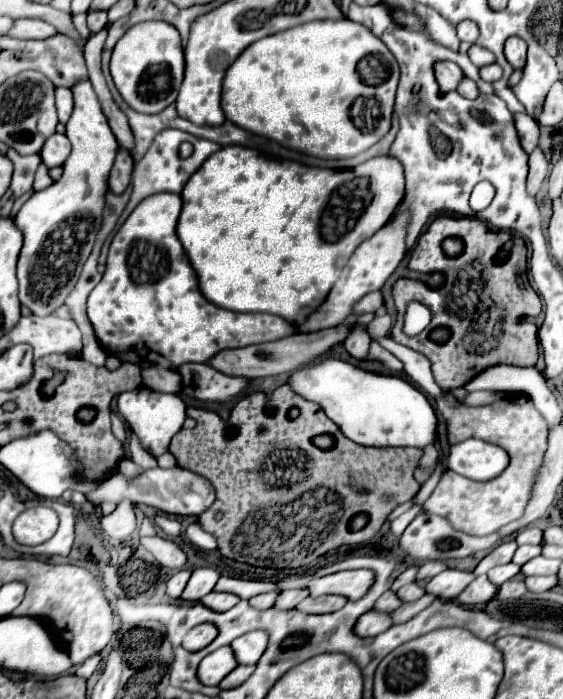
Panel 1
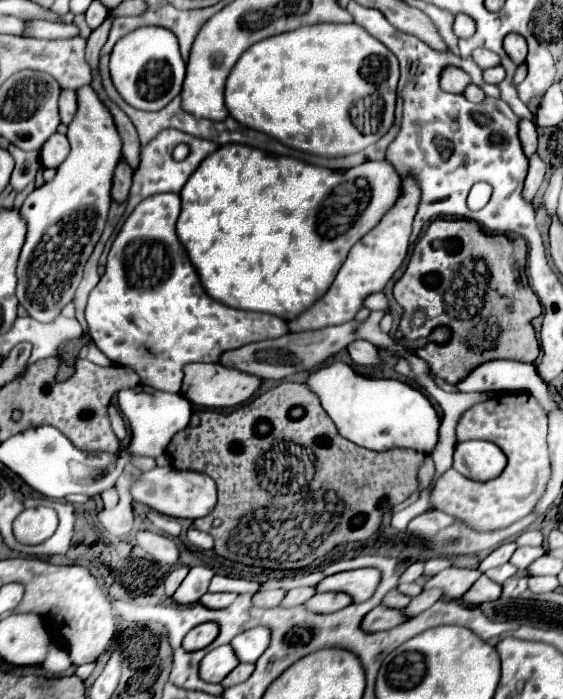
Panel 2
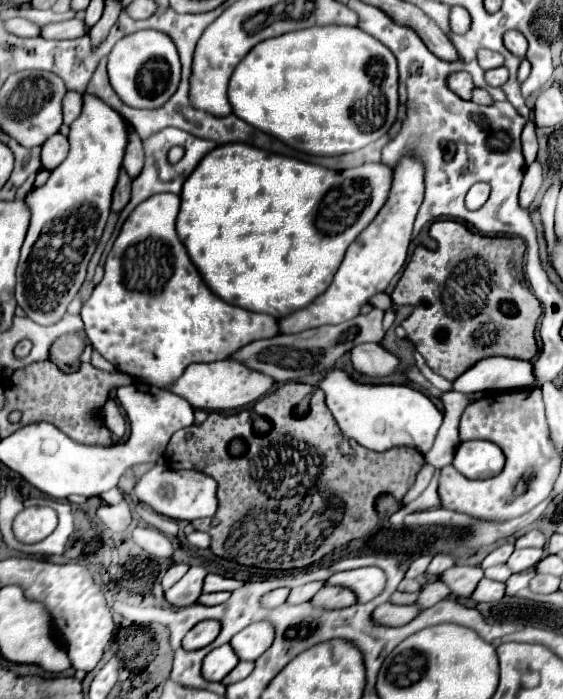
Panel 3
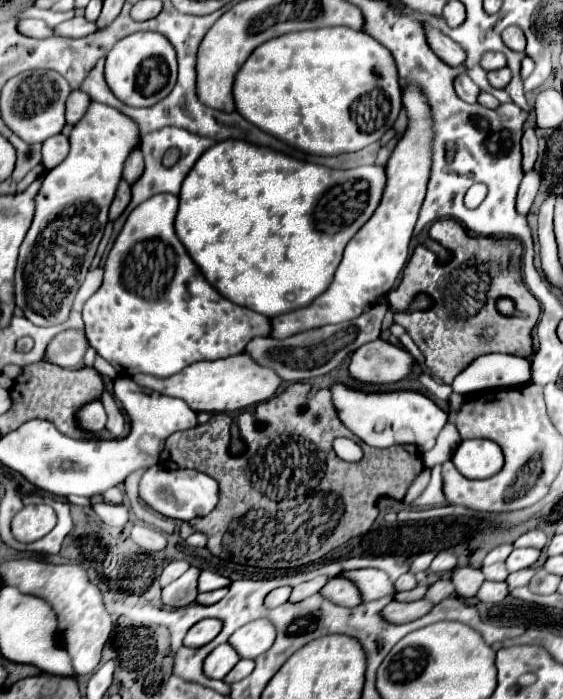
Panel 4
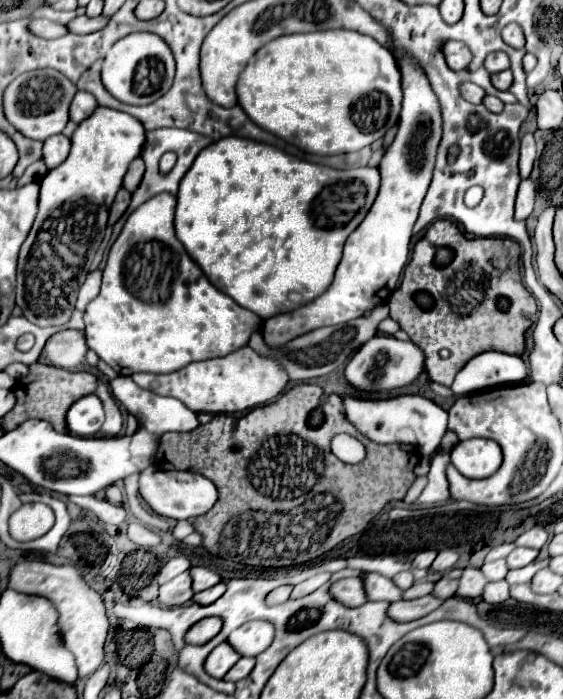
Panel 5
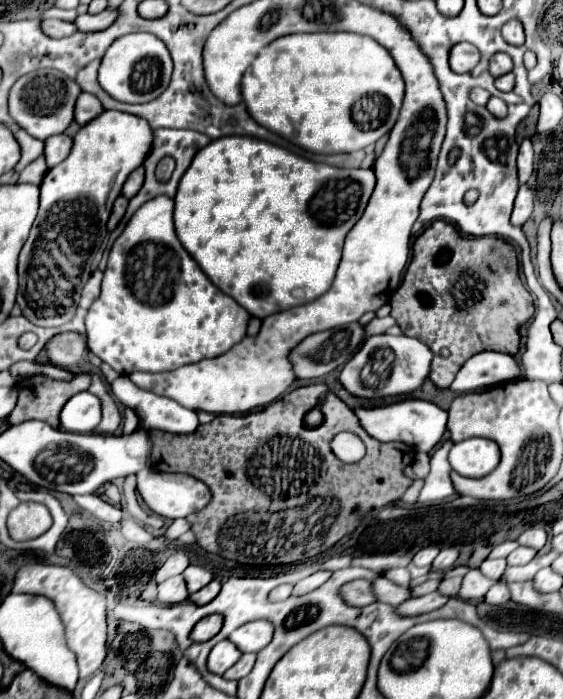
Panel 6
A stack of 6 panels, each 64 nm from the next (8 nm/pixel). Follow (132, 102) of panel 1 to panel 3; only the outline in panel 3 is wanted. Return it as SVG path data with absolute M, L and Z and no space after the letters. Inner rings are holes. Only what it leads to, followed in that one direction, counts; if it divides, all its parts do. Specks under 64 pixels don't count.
M138 30L122 38L108 56L108 76L110 84L120 96L120 100L132 108L154 110L164 106L180 84L180 56L174 40L160 30Z

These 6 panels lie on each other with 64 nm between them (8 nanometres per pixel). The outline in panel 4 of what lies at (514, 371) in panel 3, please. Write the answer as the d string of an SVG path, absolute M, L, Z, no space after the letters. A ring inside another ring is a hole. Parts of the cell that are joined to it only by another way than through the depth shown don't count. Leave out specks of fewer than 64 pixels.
M486 354L476 358L466 370L462 370L454 378L452 390L464 396L492 388L516 388L528 382L530 360L510 354Z

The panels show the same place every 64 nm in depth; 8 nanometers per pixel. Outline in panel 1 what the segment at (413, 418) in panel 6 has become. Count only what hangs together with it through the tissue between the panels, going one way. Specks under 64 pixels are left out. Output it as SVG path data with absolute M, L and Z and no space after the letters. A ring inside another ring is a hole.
M324 360L324 368L306 368L306 370L296 370L290 374L288 382L292 392L302 396L304 400L310 400L318 404L326 416L338 424L338 428L354 442L362 446L418 446L424 448L428 442L436 440L436 414L426 400L426 396L408 384L406 380L398 376L374 376L374 372L362 370L358 366L352 366L350 362L342 360Z

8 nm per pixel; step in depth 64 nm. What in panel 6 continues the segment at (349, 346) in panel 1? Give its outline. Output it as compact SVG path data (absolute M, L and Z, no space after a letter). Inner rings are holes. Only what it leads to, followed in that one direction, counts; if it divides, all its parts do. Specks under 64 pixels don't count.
M370 336L362 348L352 356L352 360L344 366L340 374L340 382L344 388L360 398L384 398L398 396L416 390L430 372L432 352L416 338L408 336Z

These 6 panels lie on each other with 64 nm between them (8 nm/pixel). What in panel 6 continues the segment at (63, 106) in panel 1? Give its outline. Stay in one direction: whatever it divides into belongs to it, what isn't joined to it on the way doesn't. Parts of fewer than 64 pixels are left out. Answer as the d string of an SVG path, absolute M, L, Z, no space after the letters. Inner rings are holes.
M82 92L76 100L76 106L74 106L74 120L84 126L86 122L90 122L92 118L96 118L100 112L102 112L102 104L100 100L94 96L94 94L88 94L88 92Z

